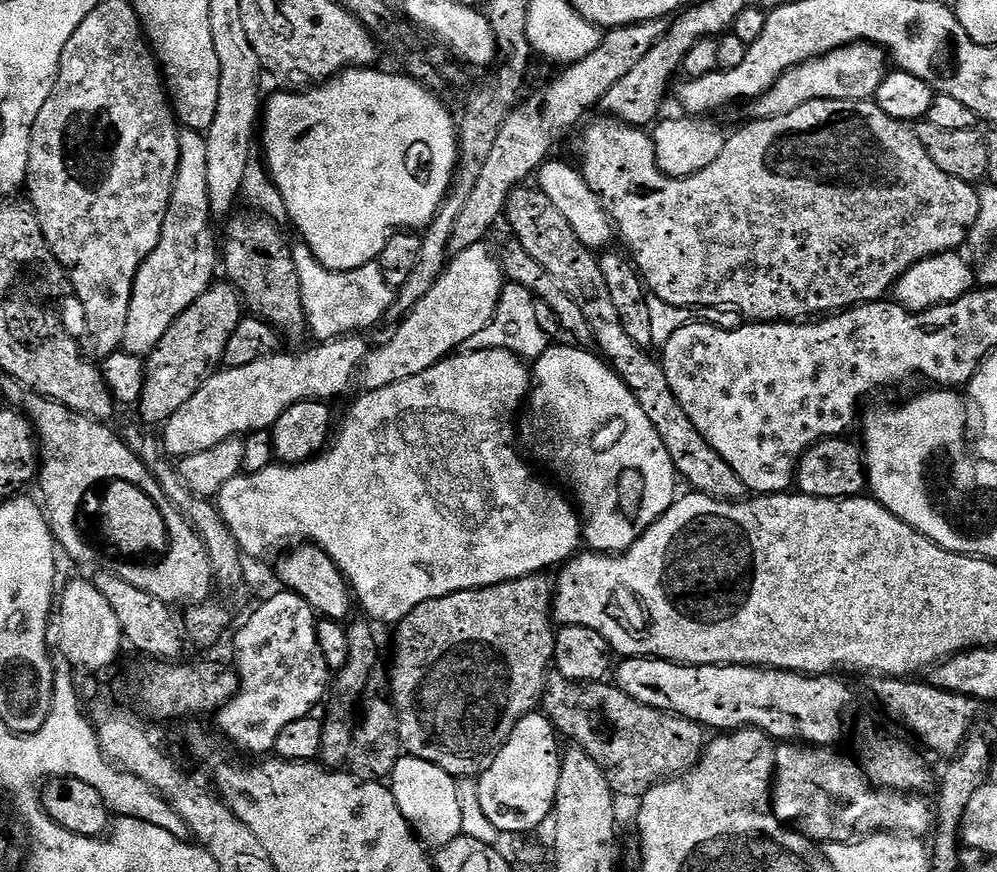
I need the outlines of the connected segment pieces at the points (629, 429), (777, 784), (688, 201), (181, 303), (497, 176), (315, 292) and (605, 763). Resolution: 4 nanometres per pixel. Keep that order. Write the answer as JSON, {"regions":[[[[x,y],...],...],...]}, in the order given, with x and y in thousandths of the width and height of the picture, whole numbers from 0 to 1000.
{"regions":[[[[570,394],[564,396],[563,399],[558,399],[558,397],[551,398],[550,403],[536,414],[536,421],[532,427],[532,464],[534,463],[534,469],[530,474],[527,471],[521,483],[520,505],[527,519],[534,518],[535,524],[533,523],[533,526],[535,529],[543,528],[552,540],[559,541],[570,554],[571,561],[569,560],[569,563],[573,565],[577,577],[580,579],[584,597],[585,623],[596,633],[624,635],[629,628],[636,626],[636,622],[640,622],[644,617],[646,609],[656,599],[660,599],[660,594],[664,594],[664,589],[668,589],[668,585],[672,585],[674,577],[680,572],[680,563],[678,564],[678,555],[680,556],[678,536],[676,530],[672,530],[672,521],[668,517],[668,511],[664,511],[664,502],[660,502],[660,493],[656,493],[656,487],[653,486],[652,479],[648,479],[647,472],[644,471],[644,466],[640,466],[640,456],[636,456],[636,452],[623,438],[618,425],[607,416],[597,403],[591,401],[586,397]]],[[[786,851],[778,859],[778,886],[776,898],[772,904],[773,930],[782,940],[783,945],[793,947],[797,953],[803,954],[815,966],[825,966],[826,968],[850,968],[862,960],[870,959],[877,954],[898,954],[900,956],[910,956],[920,961],[927,961],[936,953],[937,950],[937,927],[934,921],[927,919],[928,914],[923,911],[911,912],[906,908],[892,908],[886,904],[880,904],[871,896],[868,884],[863,882],[847,867],[838,867],[838,861],[831,860],[826,856],[807,856],[801,851]]],[[[817,115],[808,117],[808,122],[800,122],[800,126],[792,126],[792,131],[771,138],[755,136],[754,142],[727,159],[724,177],[720,177],[708,195],[679,206],[664,200],[656,177],[656,163],[645,146],[623,142],[617,135],[605,136],[587,149],[586,162],[582,165],[582,174],[586,178],[586,208],[614,249],[617,265],[631,284],[629,288],[649,334],[677,353],[728,353],[741,358],[750,369],[806,369],[823,360],[858,353],[860,349],[878,349],[888,343],[898,331],[903,318],[921,299],[963,287],[967,274],[975,271],[975,261],[983,244],[982,219],[976,212],[965,209],[965,204],[953,204],[953,200],[946,197],[933,182],[933,177],[929,177],[929,167],[921,163],[914,146],[908,139],[893,135],[893,131],[885,127],[875,115]]],[[[181,153],[181,175],[179,177],[179,195],[175,204],[175,213],[171,222],[171,236],[166,241],[166,255],[162,255],[162,273],[158,273],[158,282],[154,282],[154,291],[142,300],[136,315],[134,333],[130,342],[130,365],[126,365],[126,383],[123,403],[141,411],[155,401],[158,392],[162,392],[162,383],[171,378],[171,374],[185,357],[193,350],[202,337],[209,334],[214,325],[213,315],[219,312],[219,275],[213,263],[215,249],[211,241],[211,222],[207,222],[207,163],[206,153]]],[[[669,22],[649,23],[644,28],[629,28],[623,32],[609,33],[606,37],[606,47],[600,53],[600,57],[596,57],[596,62],[584,67],[579,73],[569,75],[563,81],[566,84],[551,101],[538,106],[531,115],[529,111],[525,117],[519,119],[516,127],[508,135],[504,149],[499,149],[499,158],[491,172],[491,181],[487,181],[487,186],[483,190],[483,200],[479,200],[479,209],[475,209],[475,218],[471,218],[471,227],[467,227],[467,236],[463,236],[463,242],[459,245],[458,253],[455,255],[455,268],[451,273],[449,283],[450,290],[456,291],[463,287],[471,287],[471,282],[484,280],[490,274],[489,265],[501,252],[503,256],[504,249],[507,247],[511,222],[523,214],[529,208],[526,205],[533,197],[535,201],[542,189],[555,178],[554,164],[557,163],[558,156],[572,150],[585,135],[589,124],[594,124],[597,119],[599,123],[612,103],[612,99],[619,96],[620,89],[628,89],[628,85],[632,85],[632,80],[636,80],[636,76],[640,76],[640,71],[644,71],[644,67],[648,67],[648,62],[652,62],[652,57],[665,44],[671,29]]],[[[301,278],[293,284],[295,305],[299,310],[299,323],[303,333],[303,351],[307,360],[310,382],[321,392],[340,390],[354,383],[368,382],[368,376],[376,374],[388,364],[395,343],[395,333],[383,319],[380,302],[374,300],[346,312],[336,312],[323,300]]],[[[561,773],[551,774],[546,781],[545,820],[549,821],[559,841],[577,857],[588,860],[596,874],[608,888],[610,899],[619,914],[635,913],[641,915],[648,906],[658,899],[667,898],[687,885],[698,875],[708,853],[708,836],[704,830],[677,821],[674,817],[665,817],[648,810],[632,800],[623,789],[614,782],[581,784]]]]}

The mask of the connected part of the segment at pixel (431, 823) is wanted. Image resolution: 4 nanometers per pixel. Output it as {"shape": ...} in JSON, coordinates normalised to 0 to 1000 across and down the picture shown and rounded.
{"shape":[[[402,866],[393,884],[391,903],[399,929],[403,929],[403,938],[407,938],[413,953],[430,974],[447,970],[463,958],[463,924],[459,920],[458,896],[442,880],[426,870]]]}

